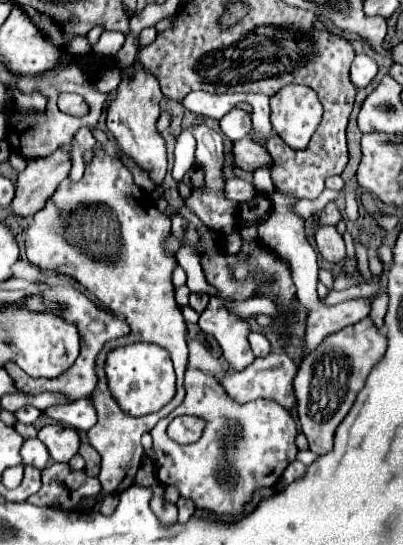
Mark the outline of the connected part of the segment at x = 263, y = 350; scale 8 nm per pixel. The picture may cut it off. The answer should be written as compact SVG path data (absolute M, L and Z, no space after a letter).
M250 332L250 346L252 346L252 350L254 350L254 356L268 356L270 354L270 342L268 342L268 338L264 336L264 334L260 334L260 332Z

